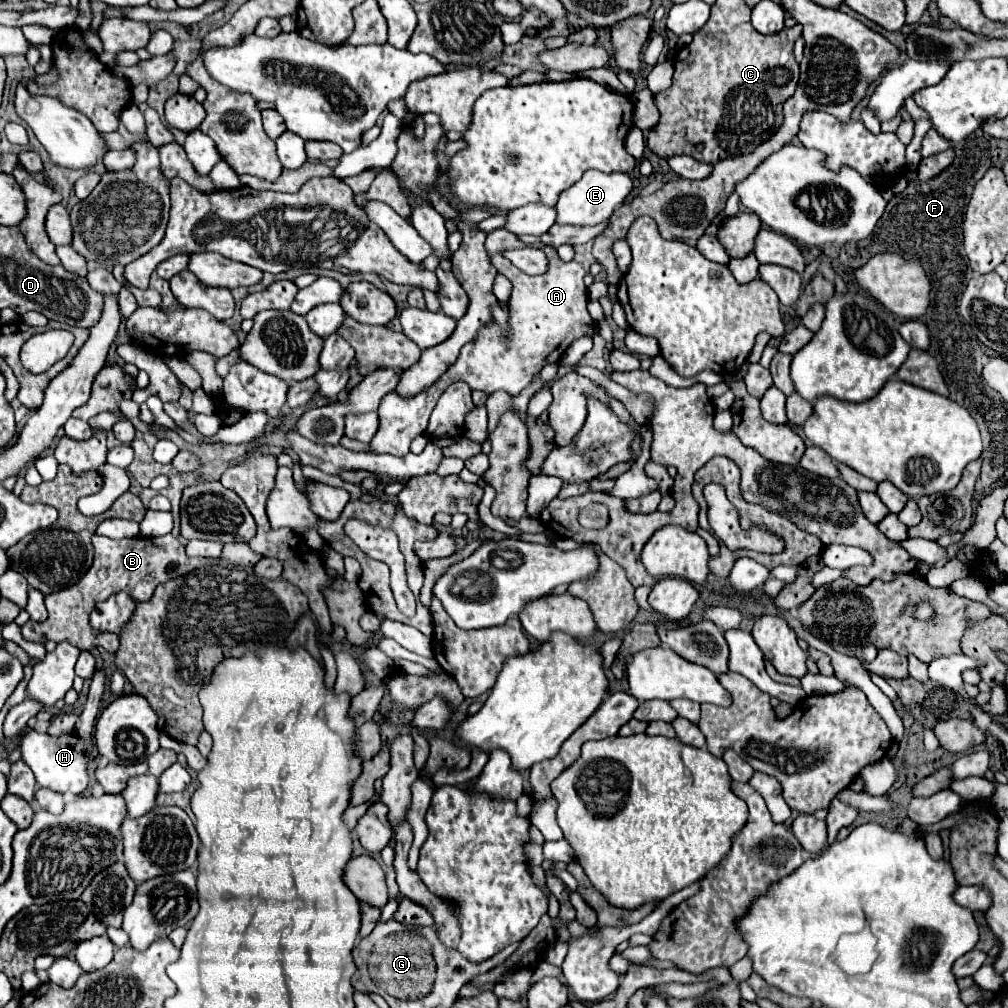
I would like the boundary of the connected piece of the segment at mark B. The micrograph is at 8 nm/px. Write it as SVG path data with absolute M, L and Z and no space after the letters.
M93 535L93 547L95 547L95 557L93 557L93 565L87 571L87 575L83 575L79 583L45 597L45 607L49 609L49 617L43 623L27 621L21 627L25 641L33 641L33 643L45 643L49 639L55 643L69 641L71 645L75 645L81 651L91 651L95 647L101 647L109 653L117 653L119 637L115 637L113 633L95 633L91 629L89 615L91 615L91 609L99 601L115 595L119 591L125 591L133 601L147 601L147 599L151 599L151 595L159 583L187 575L207 563L217 565L217 563L225 561L233 567L253 567L261 559L257 553L253 553L249 549L247 543L227 543L221 551L221 557L217 557L217 559L189 557L185 553L185 545L179 543L173 535L131 537L131 539L121 539L121 541Z

